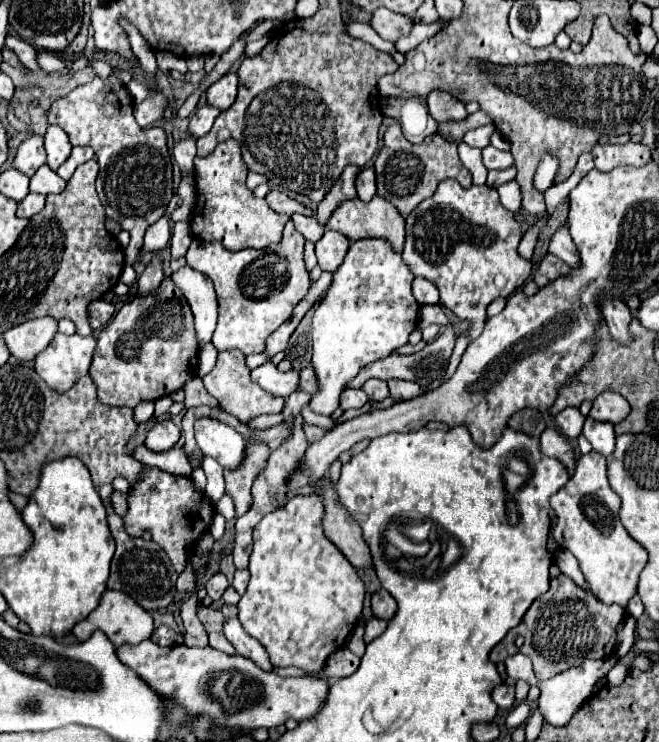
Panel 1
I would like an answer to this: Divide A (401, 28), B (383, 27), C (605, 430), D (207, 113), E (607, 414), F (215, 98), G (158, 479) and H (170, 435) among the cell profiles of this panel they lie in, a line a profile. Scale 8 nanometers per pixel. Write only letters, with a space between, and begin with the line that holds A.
A B
C
D
E
F
G
H

